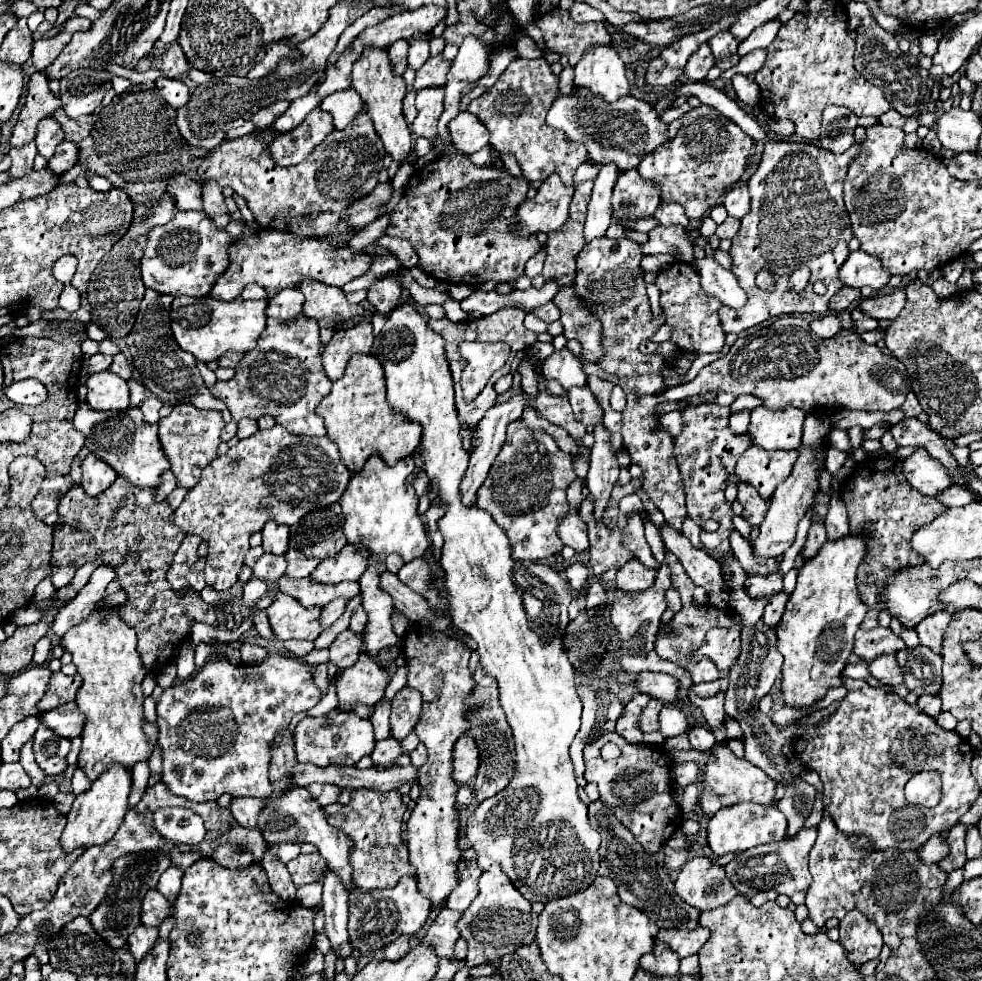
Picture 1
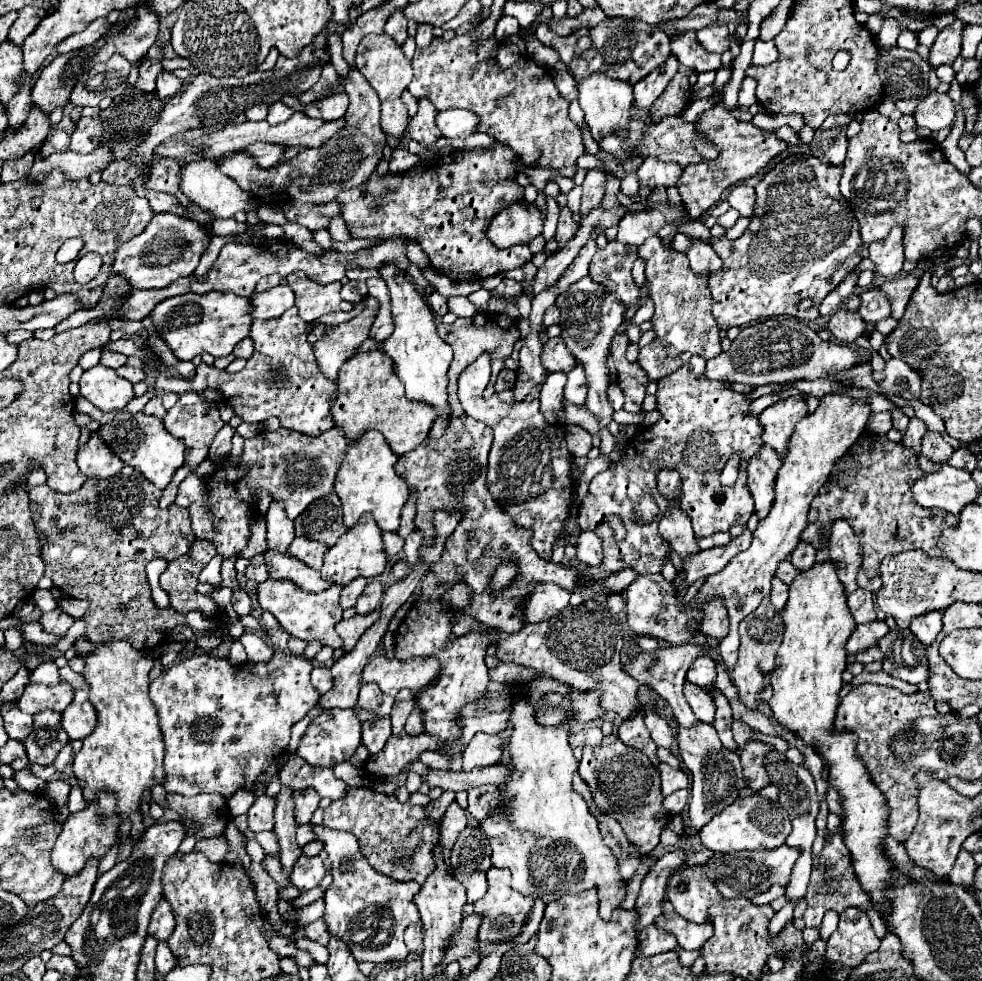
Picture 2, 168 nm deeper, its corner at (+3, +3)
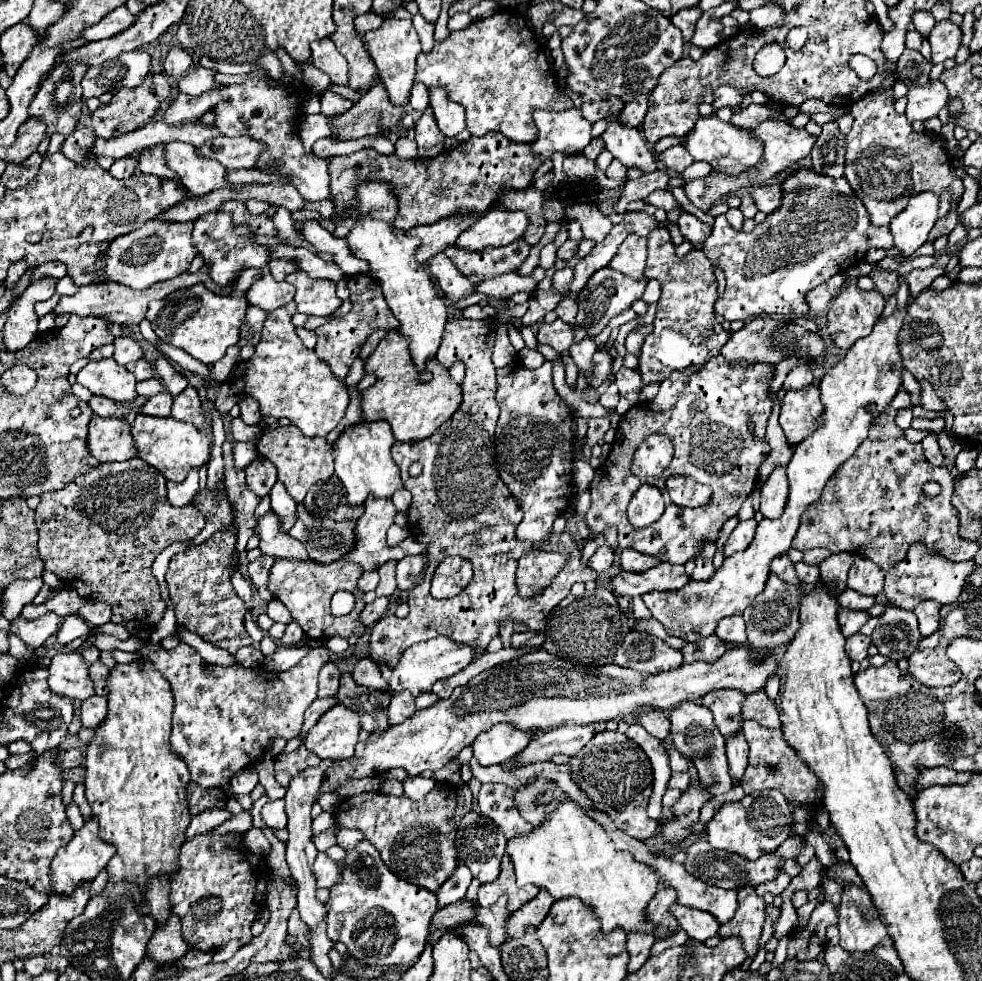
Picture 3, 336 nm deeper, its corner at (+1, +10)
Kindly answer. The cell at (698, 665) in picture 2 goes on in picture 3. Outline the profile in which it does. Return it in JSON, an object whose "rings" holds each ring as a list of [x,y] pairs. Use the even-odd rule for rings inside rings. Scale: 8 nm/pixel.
{"rings":[[[710,635],[698,643],[688,643],[682,647],[682,655],[686,663],[694,663],[694,661],[714,663],[714,659],[720,659],[724,655],[724,651],[726,649],[716,635]]]}

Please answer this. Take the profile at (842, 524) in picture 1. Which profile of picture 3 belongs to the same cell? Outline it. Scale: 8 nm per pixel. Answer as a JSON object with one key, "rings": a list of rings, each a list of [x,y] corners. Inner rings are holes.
{"rings":[[[854,557],[854,563],[848,571],[848,587],[864,593],[864,595],[878,595],[884,585],[884,573],[882,569],[864,557]]]}

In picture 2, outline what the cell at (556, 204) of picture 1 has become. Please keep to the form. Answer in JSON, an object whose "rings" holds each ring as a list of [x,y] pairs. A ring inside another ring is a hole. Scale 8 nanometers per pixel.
{"rings":[[[512,204],[498,212],[486,226],[486,238],[496,248],[510,248],[516,244],[528,244],[532,238],[542,234],[544,218],[534,204]]]}

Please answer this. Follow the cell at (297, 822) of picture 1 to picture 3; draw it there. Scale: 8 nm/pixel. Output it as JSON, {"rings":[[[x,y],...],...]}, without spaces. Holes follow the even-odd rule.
{"rings":[[[364,839],[346,851],[342,879],[330,887],[326,901],[326,933],[348,947],[348,953],[366,965],[408,965],[424,951],[430,917],[436,913],[436,895],[398,879]]]}

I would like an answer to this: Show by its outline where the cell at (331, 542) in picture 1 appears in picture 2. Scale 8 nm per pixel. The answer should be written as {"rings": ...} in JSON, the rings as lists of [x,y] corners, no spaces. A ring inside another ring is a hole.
{"rings":[[[330,492],[328,496],[322,496],[314,500],[296,520],[296,536],[316,538],[320,542],[326,542],[328,546],[334,546],[338,538],[348,530],[342,522],[342,506],[340,498]]]}

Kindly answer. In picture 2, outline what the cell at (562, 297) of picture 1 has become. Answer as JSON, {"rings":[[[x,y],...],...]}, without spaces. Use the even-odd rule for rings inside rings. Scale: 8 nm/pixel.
{"rings":[[[590,276],[582,278],[580,282],[576,282],[576,286],[572,286],[572,290],[568,290],[568,294],[560,294],[560,298],[556,300],[556,306],[562,310],[562,338],[566,340],[566,346],[570,348],[570,352],[574,354],[574,358],[578,362],[584,364],[586,376],[588,376],[588,398],[586,398],[586,408],[600,420],[600,452],[602,454],[610,454],[616,446],[614,436],[608,432],[608,422],[612,420],[612,406],[606,398],[606,388],[608,388],[608,346],[612,342],[612,336],[616,332],[616,328],[624,322],[624,304],[612,294],[608,292],[604,286],[600,286],[598,282],[594,282]]]}

